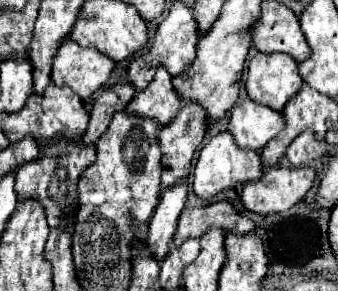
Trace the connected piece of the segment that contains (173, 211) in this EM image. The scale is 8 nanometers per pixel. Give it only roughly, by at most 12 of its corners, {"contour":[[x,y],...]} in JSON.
{"contour":[[188,179],[160,193],[148,247],[158,261],[170,249]]}

